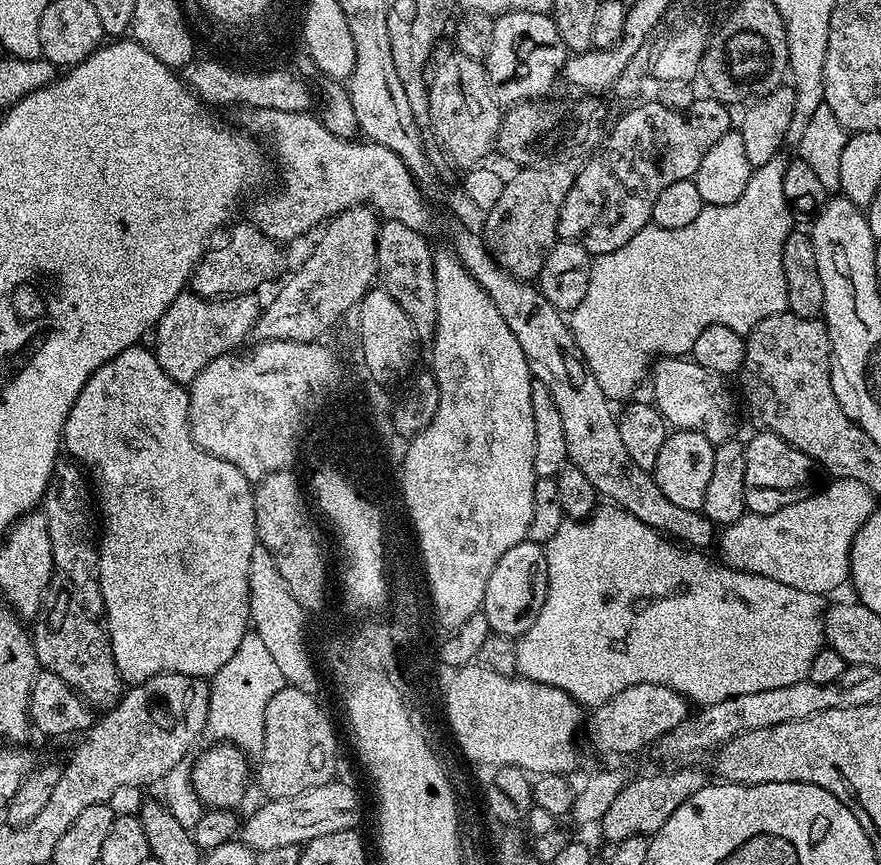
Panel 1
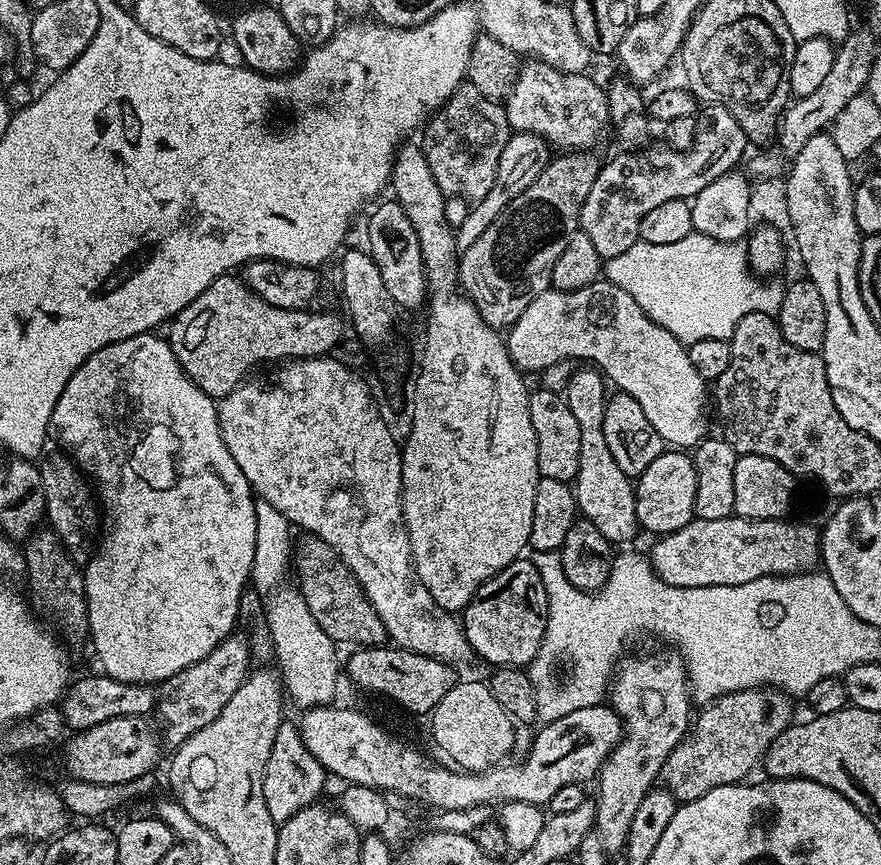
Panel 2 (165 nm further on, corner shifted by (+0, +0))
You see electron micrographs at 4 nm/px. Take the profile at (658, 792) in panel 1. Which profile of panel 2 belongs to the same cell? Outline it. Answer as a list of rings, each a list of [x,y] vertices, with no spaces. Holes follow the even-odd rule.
[[[751,688],[719,696],[694,720],[694,727],[666,758],[658,780],[677,802],[702,798],[710,790],[747,781],[768,747],[793,723],[793,697],[778,688]]]

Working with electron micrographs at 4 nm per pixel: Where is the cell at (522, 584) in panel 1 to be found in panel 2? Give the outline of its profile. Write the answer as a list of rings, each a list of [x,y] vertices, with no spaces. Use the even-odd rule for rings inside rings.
[[[531,559],[512,560],[498,574],[494,574],[474,594],[474,598],[462,609],[462,627],[473,653],[496,668],[527,669],[538,654],[548,621],[546,586],[542,586],[542,574],[532,565]]]

